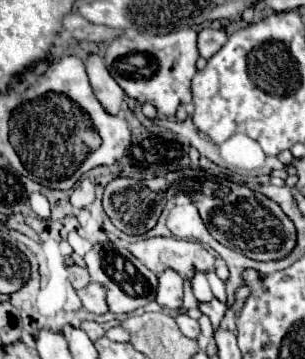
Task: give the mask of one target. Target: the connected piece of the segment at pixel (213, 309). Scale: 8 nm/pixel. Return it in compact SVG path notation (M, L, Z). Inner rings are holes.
M213 297L213 299L207 301L207 303L199 303L199 311L205 313L205 315L211 319L213 329L219 327L219 323L221 323L221 319L223 319L223 315L225 315L225 309L227 309L227 305L221 303L217 297Z

